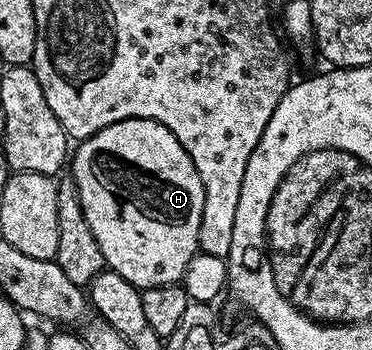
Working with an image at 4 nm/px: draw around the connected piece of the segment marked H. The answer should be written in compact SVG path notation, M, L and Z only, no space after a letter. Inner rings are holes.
M124 119L115 125L107 125L99 129L89 139L82 139L76 144L75 150L71 155L71 167L73 163L73 183L79 201L83 205L83 213L87 217L87 225L91 225L91 233L95 233L95 241L99 241L99 249L103 249L103 257L108 270L119 273L131 285L139 289L146 287L162 287L168 283L180 284L183 273L187 265L192 261L194 255L198 254L199 248L199 221L203 217L203 201L205 200L205 190L203 181L191 161L191 157L179 145L175 133L168 131L161 123L156 123L150 119Z

